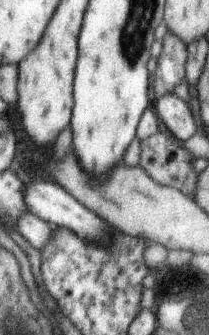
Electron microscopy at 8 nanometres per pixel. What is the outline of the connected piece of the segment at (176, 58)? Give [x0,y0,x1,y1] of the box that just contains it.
[154,30,187,98]

